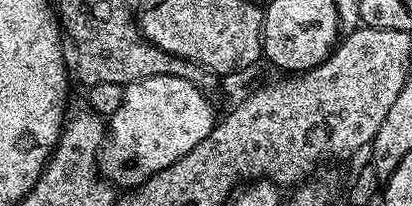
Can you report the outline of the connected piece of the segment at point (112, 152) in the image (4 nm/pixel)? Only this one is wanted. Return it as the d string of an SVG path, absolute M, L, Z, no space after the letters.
M153 76L125 85L120 106L109 117L106 139L96 161L101 175L119 189L133 190L149 176L184 158L214 128L216 115L210 100L207 93L179 76Z

